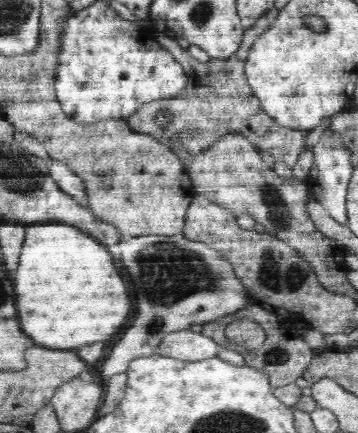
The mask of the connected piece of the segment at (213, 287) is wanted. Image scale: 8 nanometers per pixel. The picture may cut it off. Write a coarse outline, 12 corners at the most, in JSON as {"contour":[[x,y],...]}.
{"contour":[[121,238],[136,317],[100,375],[253,303],[205,243]]}

